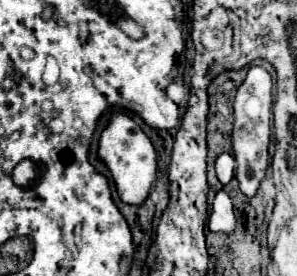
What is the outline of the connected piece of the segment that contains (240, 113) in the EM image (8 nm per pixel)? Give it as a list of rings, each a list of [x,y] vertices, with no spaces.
[[[252,65],[246,79],[238,87],[234,99],[234,131],[232,131],[232,147],[234,159],[228,153],[220,153],[216,157],[216,177],[222,185],[228,185],[234,175],[234,161],[236,161],[236,179],[240,169],[240,191],[246,197],[256,195],[260,181],[264,179],[266,167],[270,163],[269,145],[271,143],[272,121],[272,77],[264,67]]]

